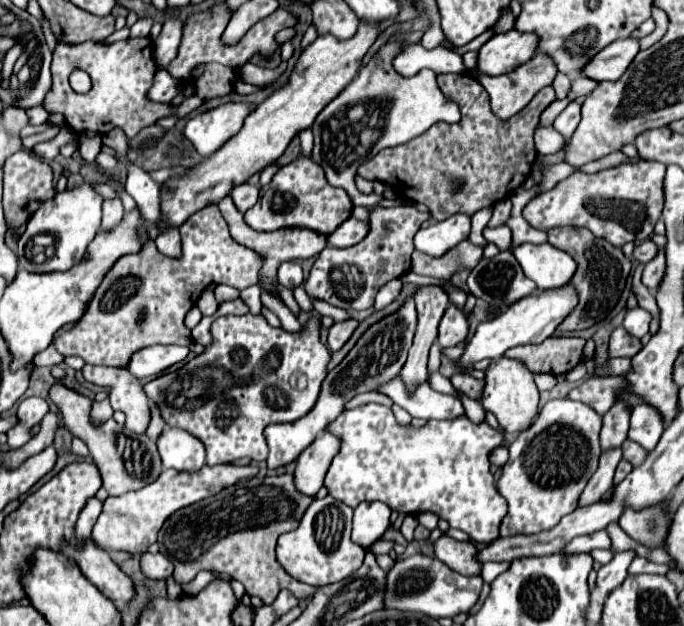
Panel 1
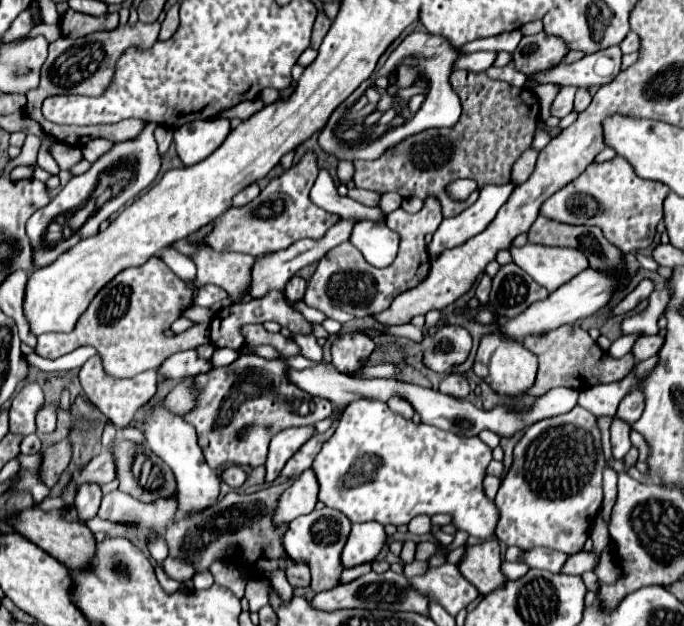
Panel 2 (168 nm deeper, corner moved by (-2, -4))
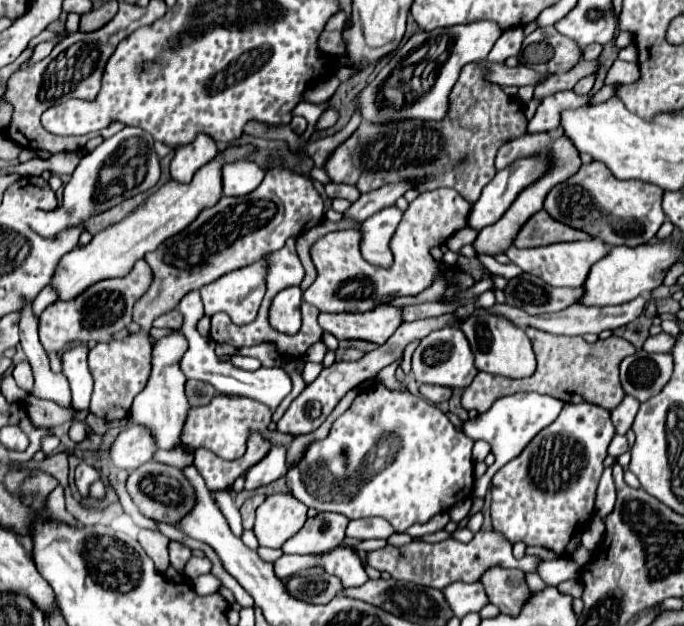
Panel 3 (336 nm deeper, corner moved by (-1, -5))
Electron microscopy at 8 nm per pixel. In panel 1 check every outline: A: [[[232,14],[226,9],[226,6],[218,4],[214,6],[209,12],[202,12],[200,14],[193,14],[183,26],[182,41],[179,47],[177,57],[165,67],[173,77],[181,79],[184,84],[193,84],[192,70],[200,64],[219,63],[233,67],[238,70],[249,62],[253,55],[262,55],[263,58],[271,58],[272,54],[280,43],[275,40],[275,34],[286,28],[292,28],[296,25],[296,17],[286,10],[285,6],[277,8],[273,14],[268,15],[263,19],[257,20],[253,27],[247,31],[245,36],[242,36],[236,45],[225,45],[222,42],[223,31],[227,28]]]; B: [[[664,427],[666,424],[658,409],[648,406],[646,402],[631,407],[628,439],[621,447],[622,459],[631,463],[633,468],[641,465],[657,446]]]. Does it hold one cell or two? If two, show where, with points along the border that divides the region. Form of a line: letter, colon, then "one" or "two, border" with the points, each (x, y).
A: one
B: two, border (628, 438), (636, 440), (649, 451)

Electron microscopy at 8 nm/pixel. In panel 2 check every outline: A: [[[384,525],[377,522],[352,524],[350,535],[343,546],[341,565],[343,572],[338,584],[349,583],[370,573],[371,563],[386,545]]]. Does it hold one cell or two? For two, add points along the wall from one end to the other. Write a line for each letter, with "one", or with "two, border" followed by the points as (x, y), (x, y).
A: two, border (370, 564), (366, 562), (357, 566), (343, 568)

